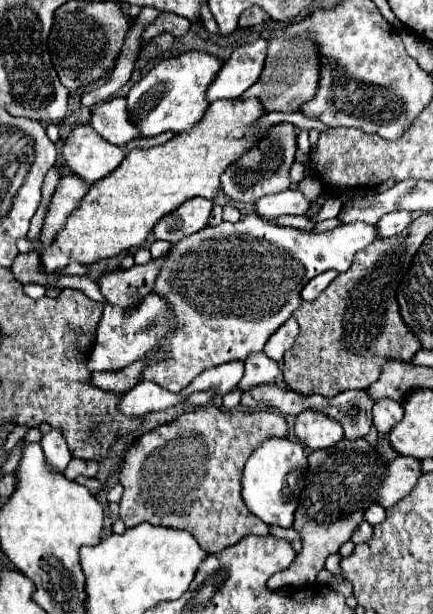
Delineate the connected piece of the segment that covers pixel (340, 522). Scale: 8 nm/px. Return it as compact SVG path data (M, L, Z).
M342 439L332 449L312 451L308 455L308 463L310 467L306 475L306 487L300 495L292 525L292 529L300 533L302 549L296 553L296 559L288 569L268 579L266 585L270 591L276 591L284 585L300 587L314 583L316 573L324 569L326 557L338 553L340 545L350 539L356 525L364 519L364 511L378 501L380 479L384 477L388 455L384 455L384 449L372 447L366 439Z

